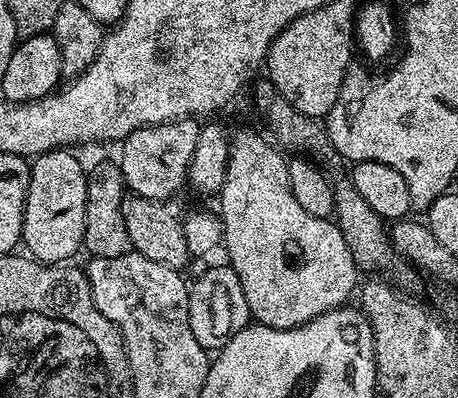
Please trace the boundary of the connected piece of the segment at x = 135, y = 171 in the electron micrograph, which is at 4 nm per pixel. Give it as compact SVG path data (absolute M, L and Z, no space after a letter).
M180 118L177 122L163 122L157 126L143 126L130 137L123 139L119 147L118 165L124 173L124 185L137 198L155 198L157 200L172 200L180 189L185 189L188 177L188 165L194 156L194 148L198 148L198 136L201 123L190 118Z

